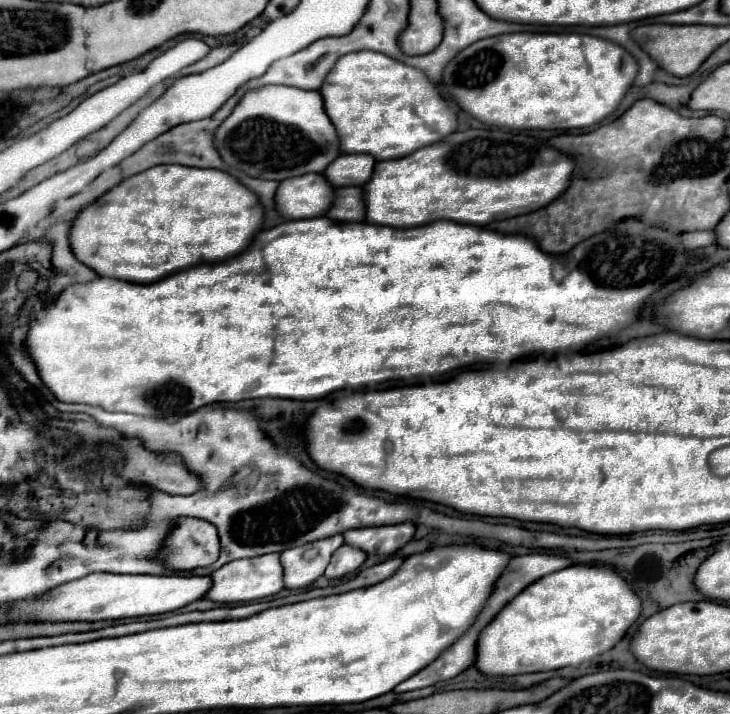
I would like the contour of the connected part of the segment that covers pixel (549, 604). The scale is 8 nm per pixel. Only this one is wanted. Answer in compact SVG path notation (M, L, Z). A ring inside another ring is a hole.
M569 566L543 576L483 628L475 668L487 676L515 676L579 666L611 650L639 618L641 600L629 584L605 566Z

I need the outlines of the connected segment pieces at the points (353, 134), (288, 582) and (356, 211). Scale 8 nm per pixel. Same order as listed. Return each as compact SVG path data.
M365 50L341 56L325 76L319 94L323 96L327 116L335 124L339 136L339 150L343 154L357 154L357 152L371 154L375 160L403 158L415 152L417 148L443 140L443 136L455 132L457 128L455 112L447 108L447 104L441 100L439 92L427 80L427 76L423 76L423 72L417 72L417 68L391 60L389 56L383 56L379 52Z
M331 536L327 540L317 540L281 552L285 588L295 590L295 588L311 586L325 572L331 554L341 544L343 544L343 536Z
M337 188L333 206L327 210L331 220L339 222L363 222L365 206L363 206L363 190L361 188Z

